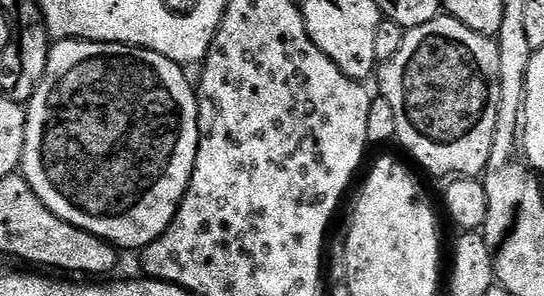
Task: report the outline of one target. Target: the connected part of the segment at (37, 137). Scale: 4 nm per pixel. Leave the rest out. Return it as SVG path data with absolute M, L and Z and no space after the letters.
M60 40L52 43L51 53L45 66L45 74L32 94L26 101L25 111L27 125L25 126L25 146L23 147L23 162L21 174L29 182L33 194L45 202L45 206L57 218L93 234L97 238L107 240L116 249L135 248L142 250L148 244L162 236L163 231L175 219L175 211L187 192L191 175L197 162L199 149L199 102L193 85L185 78L182 67L174 64L156 52L147 48L135 48L132 44L101 44L97 40Z

